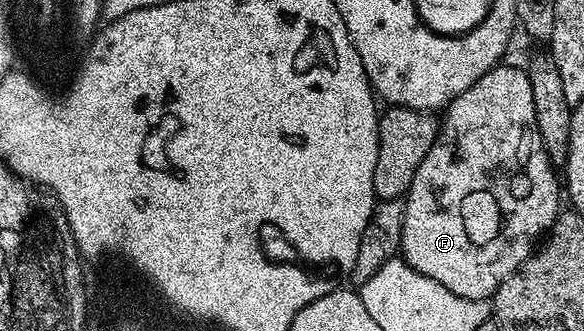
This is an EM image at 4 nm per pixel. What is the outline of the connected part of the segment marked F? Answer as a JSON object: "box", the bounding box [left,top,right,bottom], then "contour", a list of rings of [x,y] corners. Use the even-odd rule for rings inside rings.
{"box":[399,63,562,301],"contour":[[[501,63],[495,69],[490,70],[482,79],[478,79],[462,95],[449,101],[443,110],[442,120],[438,125],[436,142],[434,147],[422,159],[422,167],[414,175],[414,183],[408,188],[406,200],[404,201],[404,222],[402,223],[402,239],[400,240],[399,256],[404,258],[404,262],[414,271],[434,279],[434,283],[442,283],[446,291],[454,291],[462,299],[474,299],[483,301],[491,298],[505,279],[512,276],[527,257],[532,256],[537,248],[538,242],[552,228],[556,222],[557,213],[561,212],[560,197],[562,201],[562,185],[558,180],[557,170],[552,161],[546,155],[542,135],[538,135],[538,119],[534,115],[534,94],[530,92],[530,79],[523,68],[515,69],[509,63]]]}

